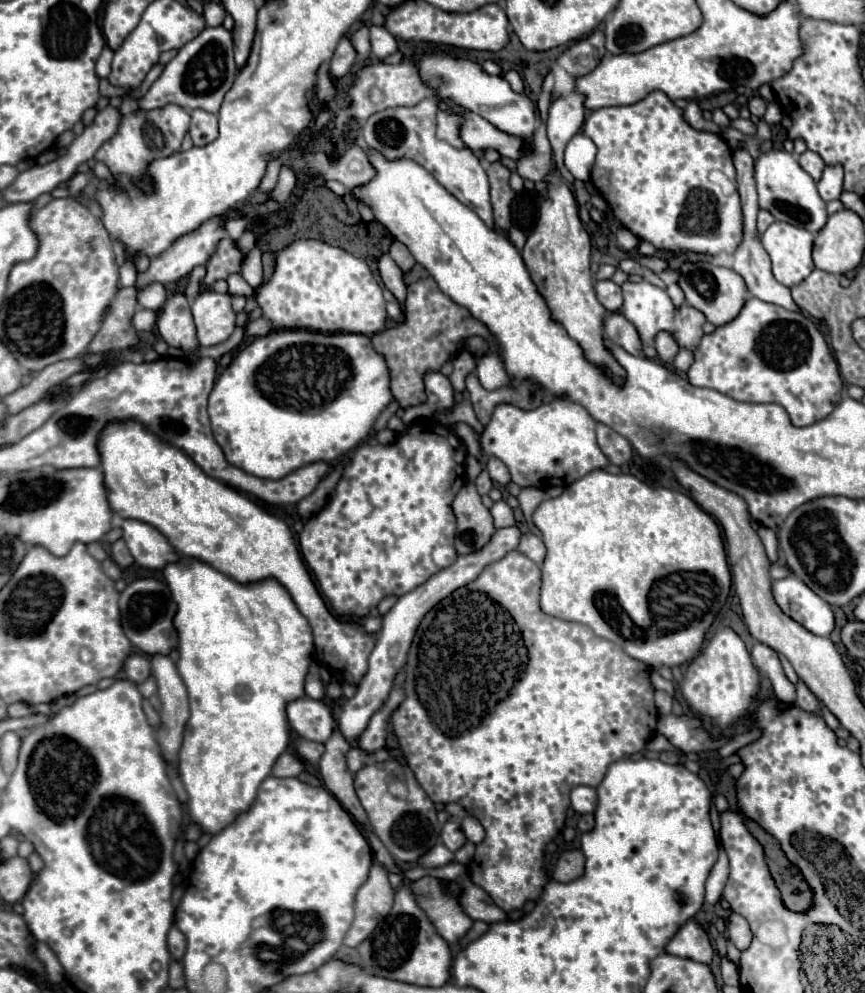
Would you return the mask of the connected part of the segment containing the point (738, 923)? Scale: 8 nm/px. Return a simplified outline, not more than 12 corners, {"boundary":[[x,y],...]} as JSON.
{"boundary":[[739,913],[729,915],[727,933],[739,951],[749,947],[751,929]]}

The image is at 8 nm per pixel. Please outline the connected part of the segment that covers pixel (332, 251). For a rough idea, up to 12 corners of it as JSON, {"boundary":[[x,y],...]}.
{"boundary":[[293,241],[255,295],[275,329],[373,335],[365,261]]}

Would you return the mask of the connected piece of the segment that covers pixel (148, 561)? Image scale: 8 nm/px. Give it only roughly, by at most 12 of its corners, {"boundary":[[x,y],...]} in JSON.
{"boundary":[[125,519],[135,563],[163,569],[179,553],[149,523]]}

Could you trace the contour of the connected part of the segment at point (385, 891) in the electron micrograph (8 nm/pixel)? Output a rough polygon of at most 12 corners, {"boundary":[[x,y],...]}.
{"boundary":[[375,863],[357,893],[345,945],[357,947],[393,907],[387,871]]}

